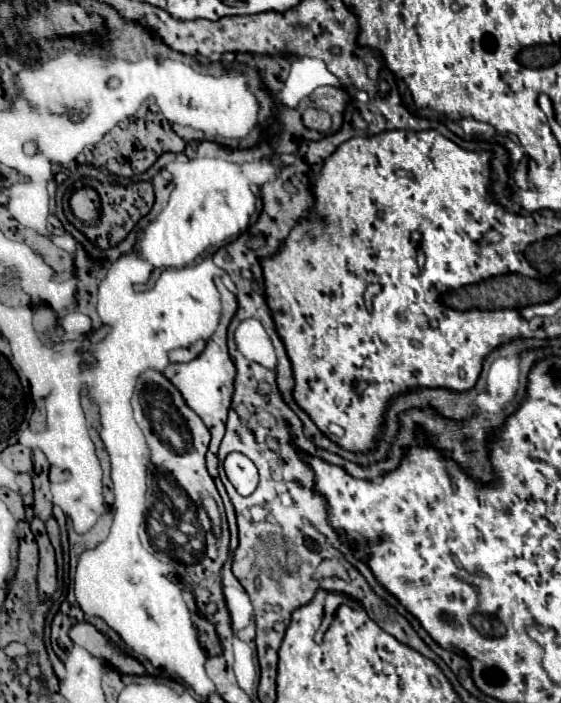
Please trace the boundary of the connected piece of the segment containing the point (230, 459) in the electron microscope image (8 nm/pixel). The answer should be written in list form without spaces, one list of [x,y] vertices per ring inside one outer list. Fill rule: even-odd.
[[[230,453],[224,461],[224,471],[240,495],[250,495],[258,487],[258,470],[254,463],[242,453]]]

